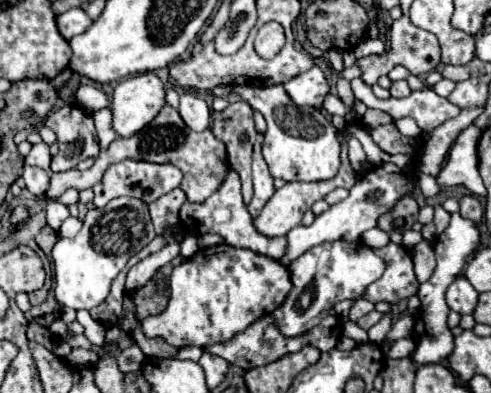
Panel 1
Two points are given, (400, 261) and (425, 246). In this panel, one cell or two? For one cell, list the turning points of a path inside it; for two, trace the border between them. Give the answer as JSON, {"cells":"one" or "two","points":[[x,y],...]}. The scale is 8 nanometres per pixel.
{"cells":"two","points":[[410,250],[414,266],[414,273],[416,274],[416,277],[418,278],[418,281],[421,284]]}

